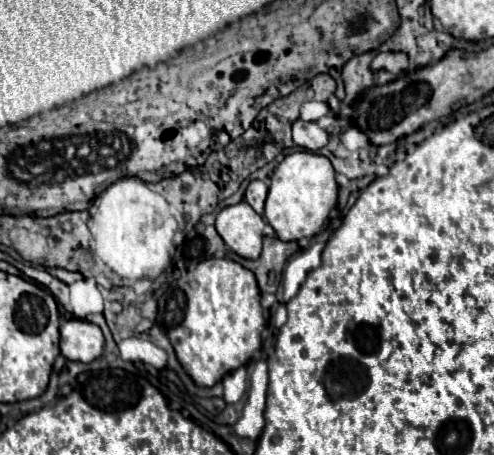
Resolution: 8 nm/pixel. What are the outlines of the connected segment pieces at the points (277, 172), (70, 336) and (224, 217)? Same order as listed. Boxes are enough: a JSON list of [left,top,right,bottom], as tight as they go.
[[264,151,338,241],[60,319,104,363],[216,201,264,259]]

